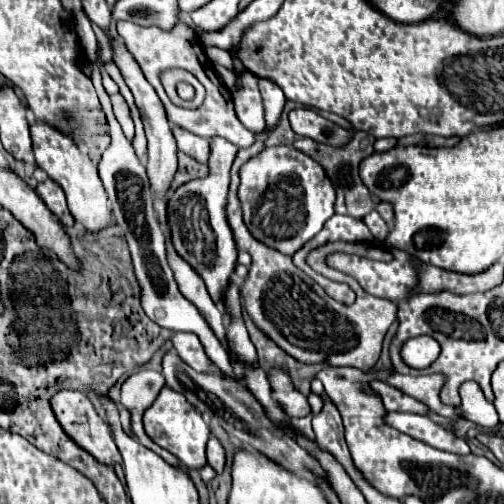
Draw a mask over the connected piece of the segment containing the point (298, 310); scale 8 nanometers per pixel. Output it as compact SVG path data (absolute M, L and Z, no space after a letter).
M267 130L258 133L252 146L238 151L230 170L231 180L225 208L227 220L233 228L233 238L237 240L237 248L249 252L253 258L247 282L241 288L245 308L255 326L297 362L329 362L331 366L351 366L367 372L375 366L381 352L383 336L397 318L397 304L367 294L355 282L351 288L357 294L357 300L351 306L333 300L325 294L325 290L319 284L315 284L307 274L295 268L289 256L249 236L249 230L241 220L241 208L237 202L239 170L245 162L263 150L268 133Z

